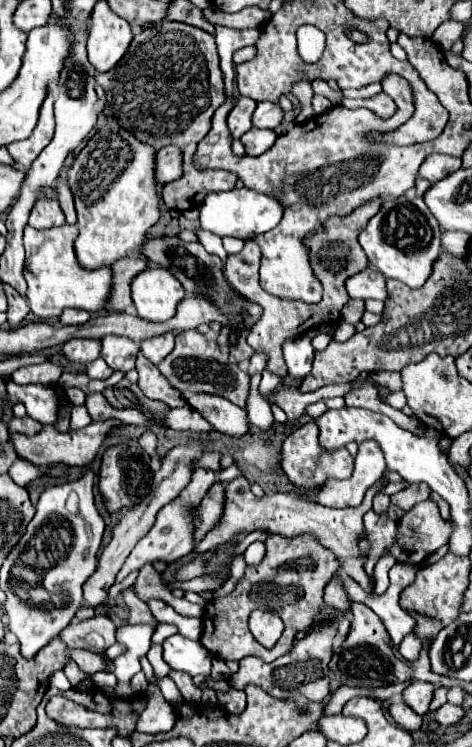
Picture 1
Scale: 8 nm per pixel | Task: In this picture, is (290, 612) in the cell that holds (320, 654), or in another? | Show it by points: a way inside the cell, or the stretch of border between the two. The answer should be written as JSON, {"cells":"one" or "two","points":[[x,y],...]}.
{"cells":"two","points":[[308,629],[310,628],[311,624],[313,624],[314,619],[323,611],[323,592],[325,586],[328,584],[328,581],[332,580]]}

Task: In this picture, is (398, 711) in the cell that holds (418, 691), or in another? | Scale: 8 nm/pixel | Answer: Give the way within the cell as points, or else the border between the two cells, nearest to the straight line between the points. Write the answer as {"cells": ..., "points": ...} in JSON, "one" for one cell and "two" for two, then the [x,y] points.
{"cells":"two","points":[[400,699],[404,701],[404,703],[408,705],[410,709],[413,709],[416,713],[418,713],[418,715],[421,715],[425,718]]}

